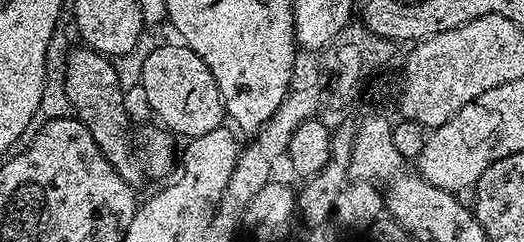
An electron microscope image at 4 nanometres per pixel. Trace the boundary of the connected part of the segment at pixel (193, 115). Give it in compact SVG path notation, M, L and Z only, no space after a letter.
M162 44L154 48L142 60L142 92L146 95L146 104L159 116L161 127L169 130L175 137L193 138L200 134L208 134L208 130L223 127L227 119L226 107L220 94L220 86L216 78L212 78L212 70L204 66L204 58L196 54L185 44Z

